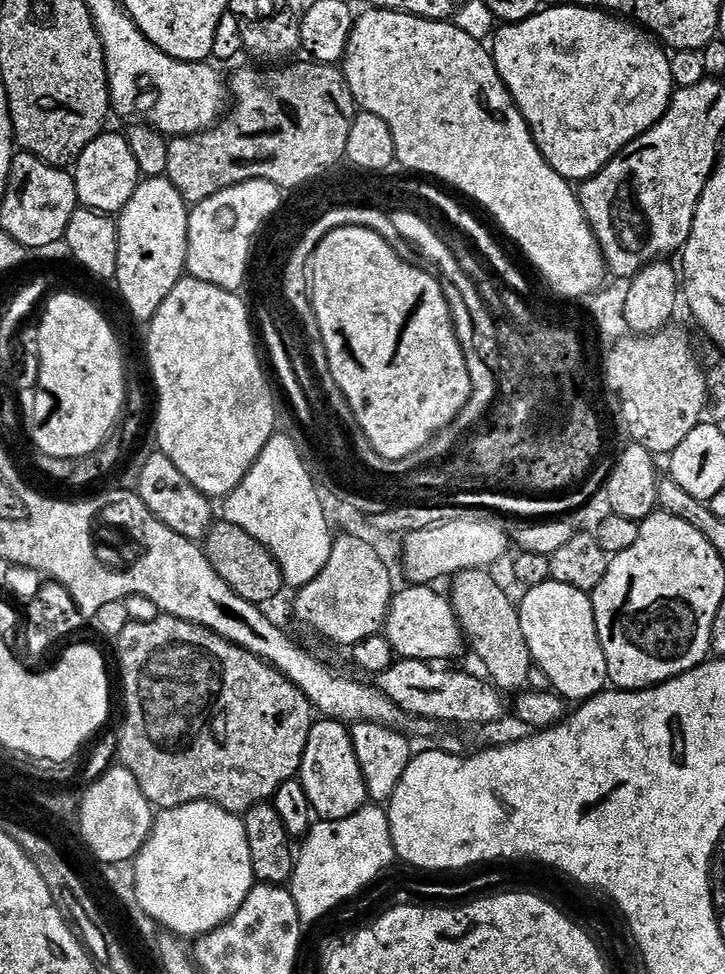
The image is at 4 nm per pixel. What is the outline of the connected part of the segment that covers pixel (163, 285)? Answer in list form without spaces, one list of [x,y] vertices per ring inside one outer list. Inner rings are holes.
[[[144,178],[130,202],[118,213],[118,227],[120,241],[118,242],[118,270],[116,271],[115,287],[120,287],[120,296],[126,307],[132,311],[136,320],[150,322],[154,314],[166,301],[174,286],[185,275],[188,262],[188,213],[189,205],[182,198],[182,194],[167,178]]]

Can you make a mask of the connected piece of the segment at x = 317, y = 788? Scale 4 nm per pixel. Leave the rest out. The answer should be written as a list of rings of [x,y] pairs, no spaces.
[[[320,718],[313,723],[310,734],[306,738],[306,750],[302,754],[298,779],[300,785],[304,787],[308,805],[321,820],[350,818],[350,814],[354,814],[359,808],[365,807],[369,803],[366,782],[362,778],[362,770],[358,766],[358,758],[354,754],[352,733],[349,725],[339,720]]]

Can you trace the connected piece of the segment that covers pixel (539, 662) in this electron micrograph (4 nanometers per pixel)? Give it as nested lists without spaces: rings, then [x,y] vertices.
[[[551,578],[523,595],[524,601],[518,604],[522,634],[526,634],[535,667],[546,672],[551,687],[568,702],[583,702],[605,691],[608,667],[594,622],[591,595]]]

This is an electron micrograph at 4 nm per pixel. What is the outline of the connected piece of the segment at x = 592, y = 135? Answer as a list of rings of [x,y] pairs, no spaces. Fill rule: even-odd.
[[[547,8],[529,20],[504,24],[495,33],[492,58],[546,162],[565,180],[583,182],[598,175],[617,152],[664,117],[674,91],[671,59],[645,29],[615,14],[598,8]]]

